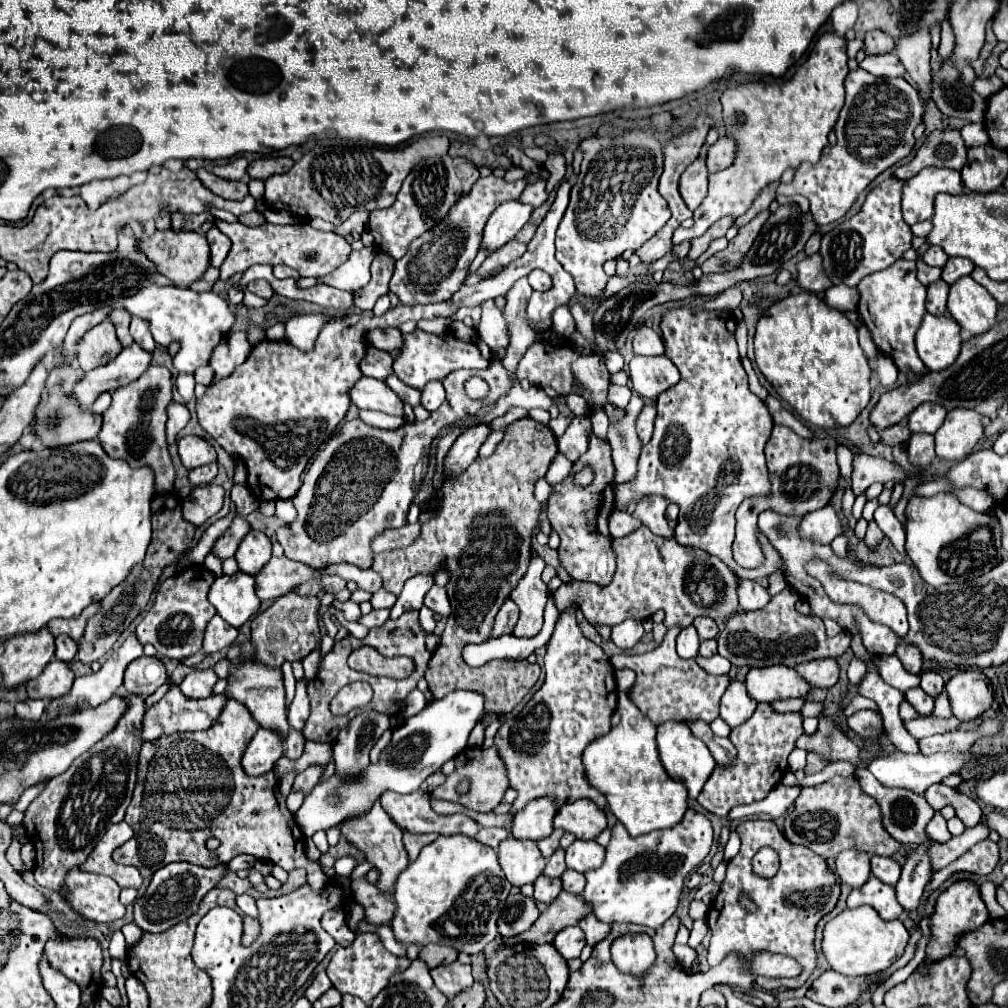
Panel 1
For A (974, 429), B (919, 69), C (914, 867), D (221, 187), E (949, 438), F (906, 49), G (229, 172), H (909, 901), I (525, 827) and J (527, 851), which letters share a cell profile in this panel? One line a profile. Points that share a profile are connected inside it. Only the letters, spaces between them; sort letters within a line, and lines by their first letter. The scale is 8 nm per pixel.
A E
B F
C H
D
G
I
J

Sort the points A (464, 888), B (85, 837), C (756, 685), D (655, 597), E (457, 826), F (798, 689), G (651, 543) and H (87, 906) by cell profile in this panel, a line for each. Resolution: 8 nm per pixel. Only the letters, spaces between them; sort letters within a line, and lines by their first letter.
A
B
C F
D G
E
H

